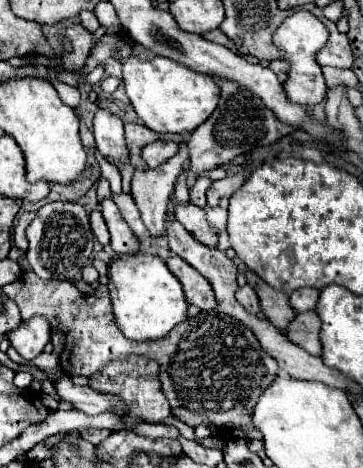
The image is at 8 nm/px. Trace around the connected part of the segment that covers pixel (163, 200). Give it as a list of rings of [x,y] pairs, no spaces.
[[[181,144],[179,152],[167,162],[163,162],[163,166],[157,168],[147,166],[145,170],[135,170],[131,192],[151,236],[159,236],[165,230],[169,196],[173,192],[173,184],[179,170],[185,166],[185,160],[187,160],[187,144]]]

